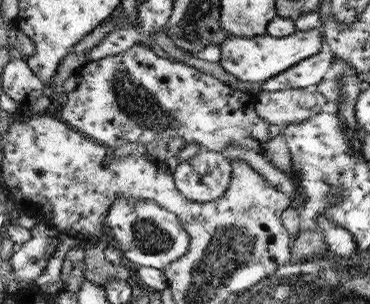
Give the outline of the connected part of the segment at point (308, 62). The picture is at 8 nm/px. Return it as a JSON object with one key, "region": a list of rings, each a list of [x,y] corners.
{"region":[[[317,52],[303,59],[289,70],[282,71],[275,78],[262,83],[262,91],[281,91],[314,87],[333,71],[335,54]]]}

